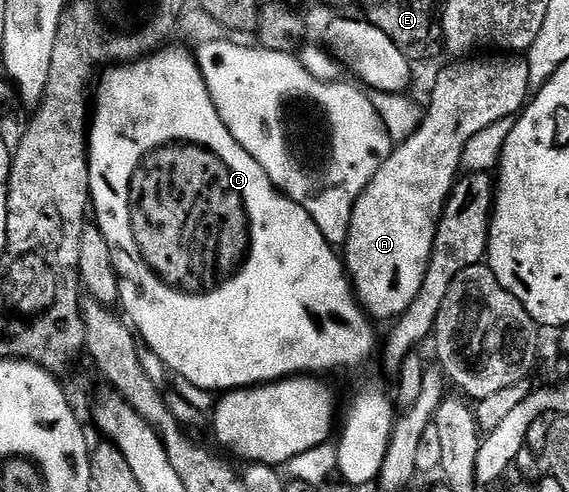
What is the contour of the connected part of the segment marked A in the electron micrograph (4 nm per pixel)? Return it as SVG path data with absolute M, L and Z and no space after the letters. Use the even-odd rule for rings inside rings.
M494 56L454 60L451 61L454 62L451 66L446 66L439 72L438 79L434 82L434 91L430 94L430 107L425 107L422 123L412 136L391 149L388 160L384 160L376 176L372 176L372 180L356 200L350 221L350 234L344 247L344 265L356 297L371 319L397 320L410 307L412 300L416 300L426 279L438 220L442 217L442 209L450 199L450 191L454 189L459 177L462 153L468 140L472 140L476 132L484 132L484 128L500 120L514 118L531 97L530 69L525 57L486 57Z

